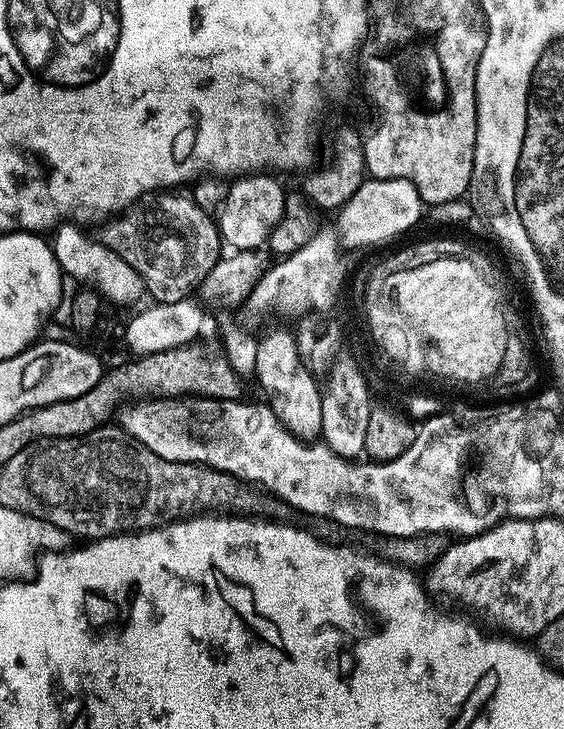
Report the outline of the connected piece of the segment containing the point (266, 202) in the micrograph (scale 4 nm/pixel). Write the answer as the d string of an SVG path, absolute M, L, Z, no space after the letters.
M253 173L251 176L235 179L226 196L223 197L217 217L217 228L223 243L235 251L255 251L268 241L274 226L281 220L285 210L286 190L273 175Z

